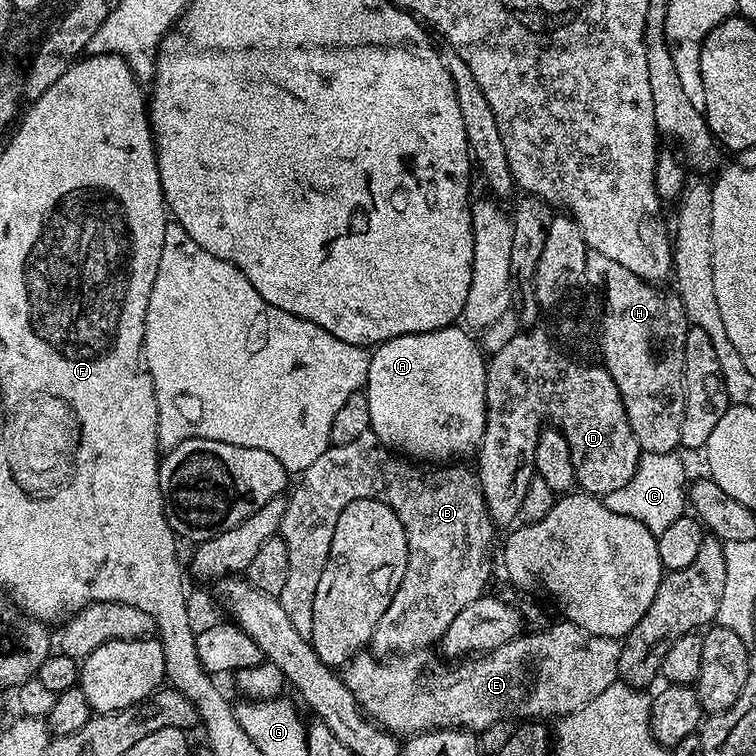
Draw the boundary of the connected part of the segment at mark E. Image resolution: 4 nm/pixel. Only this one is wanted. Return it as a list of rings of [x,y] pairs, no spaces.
[[[559,622],[553,628],[548,628],[545,632],[536,632],[540,630],[532,630],[532,633],[521,634],[515,640],[506,642],[502,646],[498,646],[489,652],[473,654],[467,658],[461,659],[453,668],[447,668],[444,664],[436,664],[432,668],[432,656],[428,650],[419,652],[405,652],[403,654],[393,654],[387,658],[377,658],[371,651],[361,650],[343,665],[342,679],[344,685],[350,690],[350,694],[354,694],[354,698],[359,702],[360,709],[364,711],[364,715],[369,720],[375,720],[380,727],[391,732],[397,738],[407,738],[416,735],[418,732],[435,732],[438,728],[462,728],[473,734],[478,734],[486,726],[494,726],[494,722],[502,722],[503,720],[511,720],[513,722],[528,722],[533,718],[544,718],[540,716],[553,716],[559,718],[565,716],[567,712],[578,710],[582,706],[586,706],[586,702],[590,702],[594,698],[598,698],[598,694],[602,694],[602,690],[606,690],[606,686],[617,683],[620,671],[618,670],[618,658],[620,657],[621,641],[610,636],[599,636],[598,634],[590,634],[586,630],[582,630],[578,626],[567,622]]]

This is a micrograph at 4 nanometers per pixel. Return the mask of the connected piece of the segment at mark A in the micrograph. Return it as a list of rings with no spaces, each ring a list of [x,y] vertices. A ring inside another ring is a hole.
[[[453,326],[450,328],[439,328],[433,332],[406,334],[393,340],[387,340],[384,344],[375,345],[374,351],[371,353],[372,361],[370,362],[366,385],[366,395],[370,402],[370,422],[372,423],[370,431],[386,447],[391,448],[393,452],[401,457],[411,458],[416,462],[452,462],[457,458],[464,458],[460,456],[466,455],[467,452],[472,454],[479,449],[482,442],[482,434],[486,430],[486,370],[488,366],[481,345],[475,339],[472,341],[467,334],[469,335],[463,327]]]

